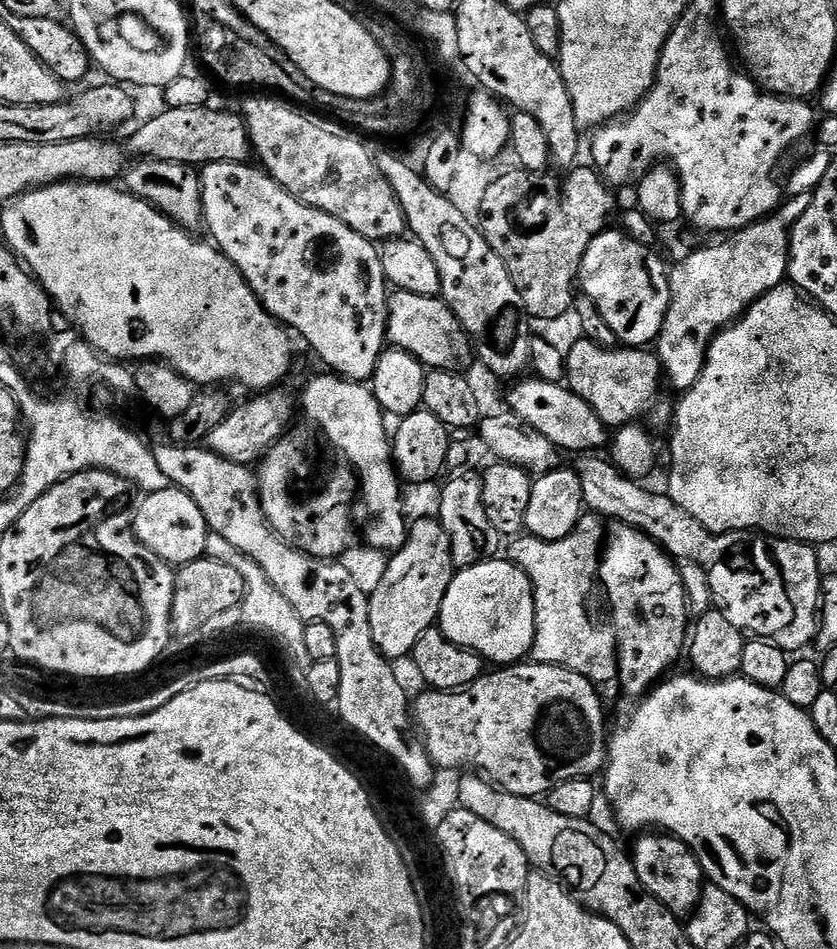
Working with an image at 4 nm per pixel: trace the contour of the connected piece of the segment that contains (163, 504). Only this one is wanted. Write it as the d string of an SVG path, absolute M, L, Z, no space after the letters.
M169 486L166 490L149 492L143 499L136 508L136 517L133 515L130 520L130 527L142 546L154 550L158 558L173 566L183 566L204 556L210 529L202 510L198 510L198 502L190 494Z

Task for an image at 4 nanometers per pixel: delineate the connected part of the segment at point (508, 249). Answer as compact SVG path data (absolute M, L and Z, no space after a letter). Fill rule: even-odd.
M583 164L573 167L567 173L564 189L556 185L552 174L515 170L505 176L498 175L491 181L482 198L482 206L478 227L483 232L486 242L506 262L506 270L510 270L510 278L514 282L514 290L518 290L524 303L524 311L533 321L560 320L571 313L578 295L578 281L582 258L594 242L594 238L608 227L608 216L616 212L616 196L607 180L591 165Z

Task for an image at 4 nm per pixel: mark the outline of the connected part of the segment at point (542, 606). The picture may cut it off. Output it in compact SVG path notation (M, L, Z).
M584 514L576 529L561 540L546 542L527 534L507 545L506 556L530 578L536 603L536 637L530 653L533 664L553 664L582 674L591 684L603 686L619 677L616 633L607 623L595 624L584 596L592 592L600 571L606 524L599 515Z

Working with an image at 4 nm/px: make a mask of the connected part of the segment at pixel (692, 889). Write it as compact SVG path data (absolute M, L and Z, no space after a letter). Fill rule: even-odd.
M644 834L637 840L640 841L630 848L630 855L642 886L646 886L646 890L650 890L650 894L654 894L654 898L658 898L658 902L665 904L678 918L691 916L706 884L704 871L692 849L667 834Z

